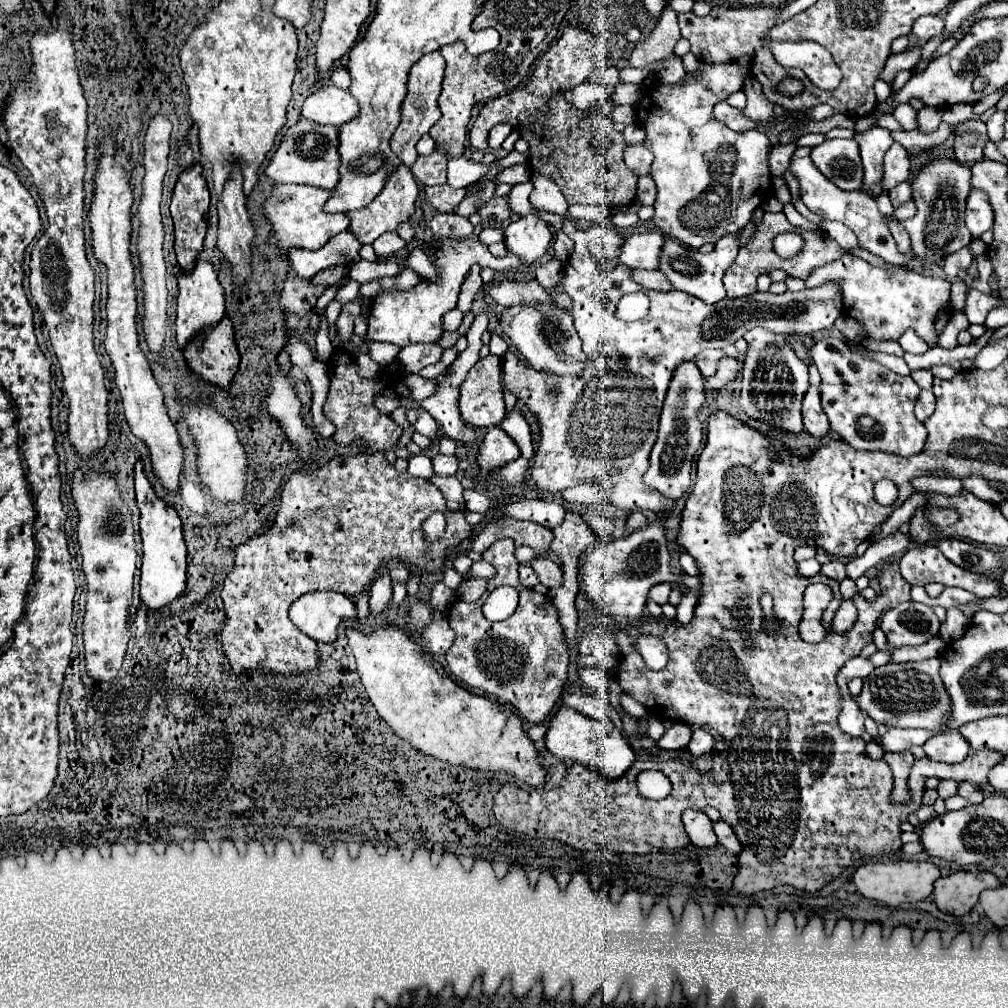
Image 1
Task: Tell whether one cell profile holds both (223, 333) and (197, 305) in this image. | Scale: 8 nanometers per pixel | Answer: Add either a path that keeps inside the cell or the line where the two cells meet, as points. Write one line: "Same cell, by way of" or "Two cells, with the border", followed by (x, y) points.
Two cells, with the border (182, 349), (186, 347), (190, 340), (194, 339), (195, 335), (198, 335), (210, 326), (216, 326), (219, 321), (224, 319), (226, 314)

